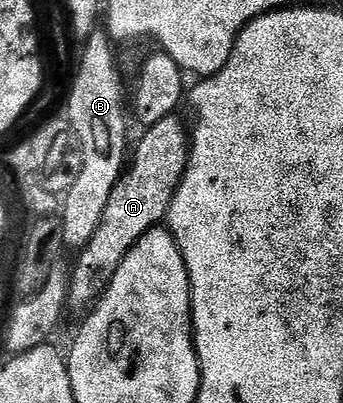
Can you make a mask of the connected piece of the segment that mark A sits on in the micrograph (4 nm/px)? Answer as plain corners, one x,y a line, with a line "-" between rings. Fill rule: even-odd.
174,116
159,120
159,124
148,127
145,135
137,142
137,151
132,151
131,161
111,192
103,220
95,228
95,236
80,247
73,275
67,278
69,297
67,306
70,311
88,311
104,294
109,282
115,276
119,264
131,252
131,248
148,231
160,227
166,221
171,200
185,175
185,165
189,162
190,135
187,126

